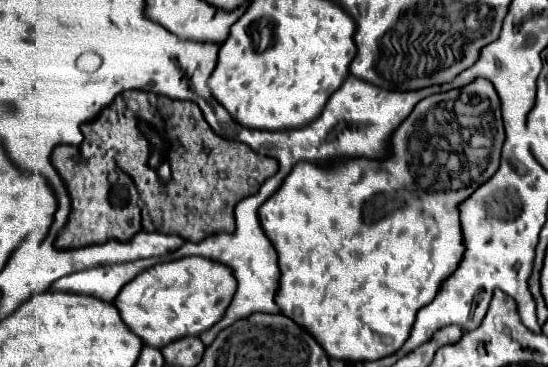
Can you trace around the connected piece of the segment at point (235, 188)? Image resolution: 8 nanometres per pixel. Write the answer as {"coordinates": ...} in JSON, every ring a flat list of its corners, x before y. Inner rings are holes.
{"coordinates":[[146,91,120,93,96,119,82,125,82,133,88,139,94,137,102,141,104,151,112,151,116,165,134,179,140,193,144,231,176,233,194,243,214,233,234,233,236,203,258,193,260,185,278,171,276,159,258,155,246,143,218,137,196,103],[140,121,148,123,162,137,164,155,172,167,172,181,166,185,158,179,156,171,148,167,148,139,138,127]]}

